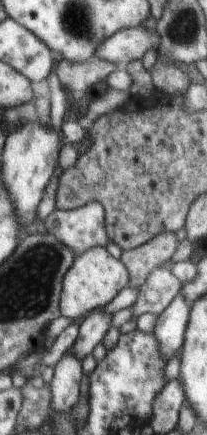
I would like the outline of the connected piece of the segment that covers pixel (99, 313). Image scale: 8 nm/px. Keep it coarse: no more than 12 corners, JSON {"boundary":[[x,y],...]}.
{"boundary":[[96,309],[81,321],[71,347],[80,361],[103,341],[111,313]]}

